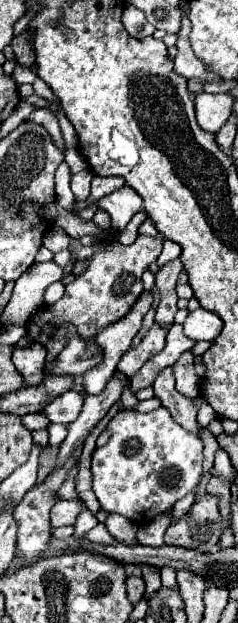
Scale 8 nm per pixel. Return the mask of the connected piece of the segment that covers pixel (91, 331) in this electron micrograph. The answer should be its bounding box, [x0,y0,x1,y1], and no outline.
[27,235,163,359]

